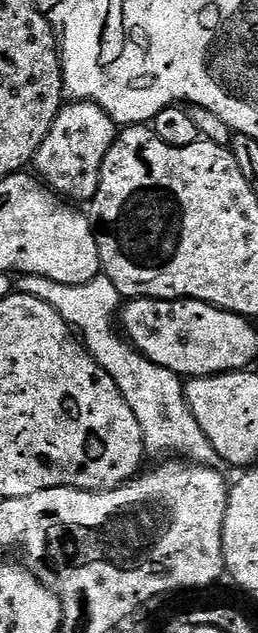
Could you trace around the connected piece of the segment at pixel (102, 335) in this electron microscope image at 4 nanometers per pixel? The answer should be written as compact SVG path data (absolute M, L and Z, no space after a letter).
M31 275L21 276L19 280L19 292L29 293L50 303L50 307L54 307L54 311L58 311L64 322L71 325L82 338L82 344L88 354L106 370L110 379L114 379L114 383L118 383L118 391L122 391L126 403L130 403L130 411L134 411L134 419L138 419L138 427L142 427L144 448L149 454L175 455L180 459L195 461L198 465L217 464L218 458L214 447L210 447L210 439L202 435L202 427L198 427L198 419L194 419L188 400L184 397L185 382L174 371L158 367L153 361L146 359L118 332L118 314L122 308L122 298L118 287L114 287L114 283L110 283L108 277L101 275L81 285L54 283L54 279Z

